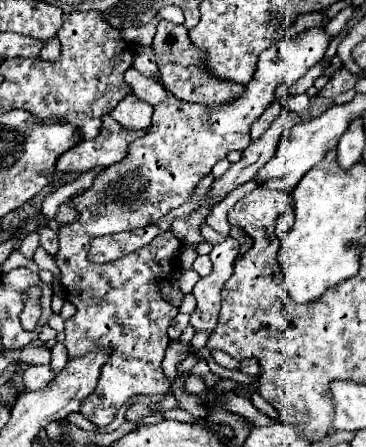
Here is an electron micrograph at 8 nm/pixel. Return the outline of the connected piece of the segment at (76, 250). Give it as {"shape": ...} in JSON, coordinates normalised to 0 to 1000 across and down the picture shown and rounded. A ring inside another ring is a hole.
{"shape":[[[880,58],[880,63],[842,63],[820,76],[809,76],[803,85],[770,85],[765,94],[743,98],[738,107],[710,116],[699,161],[694,161],[689,179],[672,188],[661,215],[607,233],[601,242],[574,242],[557,233],[519,233],[519,228],[481,224],[475,215],[459,215],[443,233],[421,237],[415,295],[366,313],[355,327],[355,340],[339,358],[295,371],[279,389],[262,394],[251,421],[230,425],[224,434],[213,434],[197,447],[208,470],[219,474],[219,488],[202,501],[164,506],[164,564],[153,568],[153,591],[169,609],[169,640],[180,644],[180,667],[213,689],[208,702],[191,716],[180,716],[175,770],[186,779],[186,796],[219,796],[219,792],[262,783],[273,774],[306,779],[301,805],[279,823],[268,864],[251,877],[251,886],[230,899],[230,913],[219,922],[235,940],[257,944],[262,953],[295,953],[311,940],[317,917],[350,890],[361,890],[372,881],[448,881],[459,872],[464,855],[448,841],[437,814],[448,801],[448,783],[464,765],[454,738],[459,738],[464,720],[481,711],[486,689],[464,685],[459,676],[448,676],[437,667],[426,635],[432,635],[432,626],[459,622],[475,600],[486,600],[481,573],[486,573],[486,559],[497,550],[464,519],[448,519],[448,523],[426,528],[415,537],[415,546],[404,546],[404,550],[393,550],[393,555],[383,555],[350,573],[333,573],[317,586],[251,591],[235,582],[246,537],[262,528],[279,528],[279,523],[311,523],[311,515],[366,515],[366,510],[404,506],[415,497],[432,497],[432,488],[448,483],[454,474],[464,474],[470,465],[497,461],[519,443],[519,434],[525,434],[530,416],[546,407],[546,398],[557,398],[563,389],[579,385],[590,362],[612,358],[623,349],[623,340],[664,338],[680,327],[686,282],[749,224],[754,197],[770,188],[792,192],[814,174],[825,174],[863,139],[874,139],[885,130],[902,89],[907,89],[907,81]]]}

